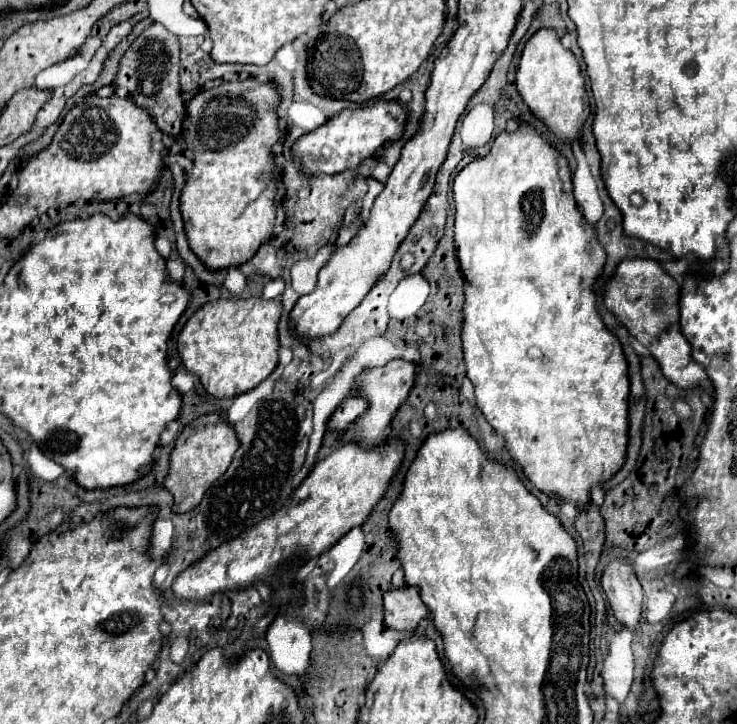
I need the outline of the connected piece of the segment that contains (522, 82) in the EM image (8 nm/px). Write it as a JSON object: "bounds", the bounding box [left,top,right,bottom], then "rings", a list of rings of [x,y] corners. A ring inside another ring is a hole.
{"bounds":[515,28,591,144],"rings":[[[541,28],[529,38],[517,68],[515,86],[523,102],[529,106],[531,114],[539,122],[543,122],[561,142],[573,144],[583,140],[581,130],[591,114],[589,96],[585,92],[585,80],[581,76],[577,58],[573,56],[571,50],[561,46],[555,30]]]}

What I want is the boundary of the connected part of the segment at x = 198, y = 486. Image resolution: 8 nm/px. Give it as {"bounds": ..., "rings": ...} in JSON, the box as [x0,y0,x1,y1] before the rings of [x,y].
{"bounds":[165,414,239,512],"rings":[[[205,414],[185,426],[171,452],[171,466],[165,480],[165,488],[175,496],[173,512],[191,512],[201,502],[211,484],[225,474],[237,448],[239,438],[235,434],[235,428],[221,414]]]}

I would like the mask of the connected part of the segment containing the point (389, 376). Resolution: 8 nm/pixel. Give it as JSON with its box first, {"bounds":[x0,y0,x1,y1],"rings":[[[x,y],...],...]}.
{"bounds":[353,360,417,448],"rings":[[[391,360],[389,364],[385,364],[383,368],[369,368],[363,370],[357,378],[355,378],[355,386],[353,392],[361,394],[363,398],[369,400],[369,408],[367,412],[357,420],[359,424],[359,432],[357,432],[357,442],[363,448],[373,448],[379,446],[383,432],[387,430],[387,426],[391,424],[393,414],[397,412],[397,408],[403,404],[403,400],[407,398],[409,390],[415,384],[415,374],[417,374],[417,366],[413,362],[405,362],[405,360]]]}

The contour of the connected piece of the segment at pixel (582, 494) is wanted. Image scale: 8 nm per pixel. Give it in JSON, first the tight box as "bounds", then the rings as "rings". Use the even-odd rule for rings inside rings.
{"bounds":[453,126,629,510],"rings":[[[519,126],[517,132],[503,132],[495,138],[493,148],[487,156],[477,158],[475,162],[467,164],[453,182],[453,198],[457,204],[455,214],[455,246],[461,264],[461,272],[467,280],[465,290],[465,306],[463,306],[463,354],[465,354],[465,368],[467,378],[475,386],[475,402],[493,428],[497,436],[505,440],[505,448],[511,458],[521,464],[525,476],[549,498],[569,498],[577,510],[587,510],[591,504],[591,488],[595,484],[603,484],[611,480],[621,466],[625,464],[627,456],[627,442],[629,442],[629,374],[627,374],[627,360],[619,340],[607,330],[599,312],[597,312],[597,296],[593,292],[595,280],[603,274],[605,266],[605,250],[601,248],[595,228],[583,218],[579,206],[573,198],[573,184],[571,184],[571,170],[567,160],[547,144],[547,140],[533,130],[531,126]]]}

